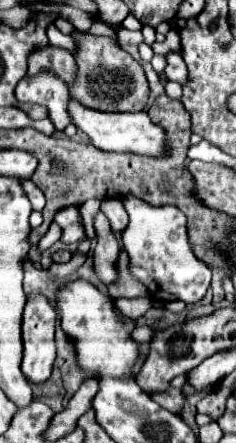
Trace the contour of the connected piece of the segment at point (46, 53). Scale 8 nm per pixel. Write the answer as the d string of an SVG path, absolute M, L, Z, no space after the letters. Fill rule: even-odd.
M51 46L45 50L35 52L35 56L31 56L29 60L29 72L27 76L35 76L39 72L51 72L55 76L59 76L67 86L71 86L71 82L75 80L75 60L71 60L71 54L63 48Z

